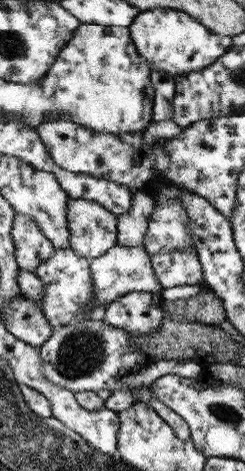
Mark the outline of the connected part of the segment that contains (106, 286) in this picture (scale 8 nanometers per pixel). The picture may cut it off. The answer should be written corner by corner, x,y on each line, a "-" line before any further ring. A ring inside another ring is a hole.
113,246
106,254
90,260
91,276
94,282
96,305
90,311
84,313
83,320
88,321
102,315
104,308
114,302
116,298
123,297
132,292
162,293
162,286
155,278
154,266
151,262
151,254
144,246
129,247

